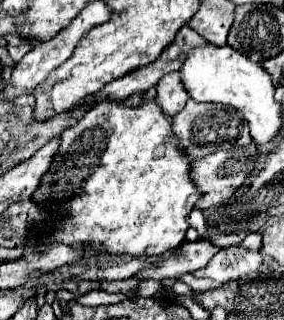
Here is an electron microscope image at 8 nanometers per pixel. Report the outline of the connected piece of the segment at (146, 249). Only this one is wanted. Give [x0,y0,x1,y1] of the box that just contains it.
[33,99,199,257]

